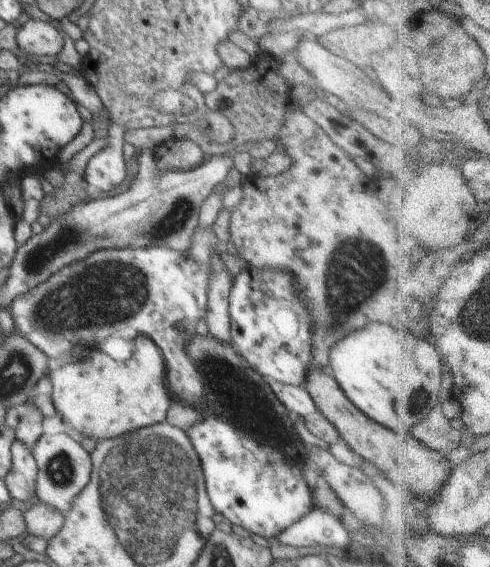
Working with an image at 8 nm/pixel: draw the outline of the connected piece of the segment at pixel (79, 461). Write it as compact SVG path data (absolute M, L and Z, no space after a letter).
M66 433L42 434L31 452L38 466L34 499L48 505L50 509L60 511L66 517L72 507L72 501L90 481L93 466L90 454L79 441Z

